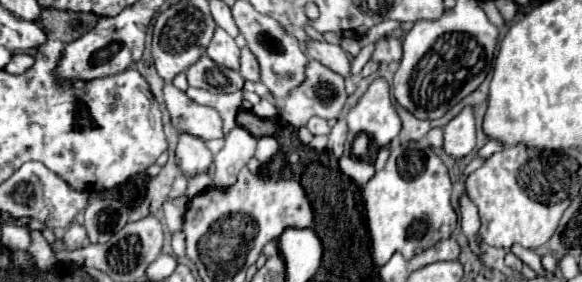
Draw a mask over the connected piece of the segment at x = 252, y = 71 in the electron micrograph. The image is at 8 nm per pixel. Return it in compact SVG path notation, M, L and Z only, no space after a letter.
M242 48L242 56L240 56L240 74L244 76L244 80L250 80L250 82L260 82L260 64L256 60L256 56L248 50L248 48Z

